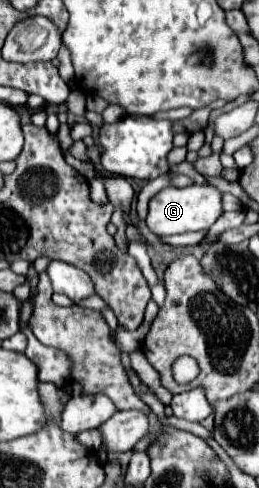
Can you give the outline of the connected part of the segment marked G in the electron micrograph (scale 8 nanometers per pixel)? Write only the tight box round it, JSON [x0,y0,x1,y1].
[145,181,223,237]

